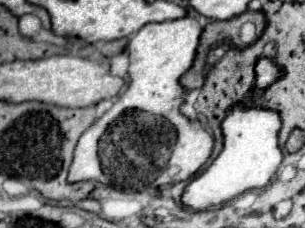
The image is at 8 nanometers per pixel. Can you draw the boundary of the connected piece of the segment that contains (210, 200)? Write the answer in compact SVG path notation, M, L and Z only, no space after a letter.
M246 101L236 103L226 111L226 117L220 123L220 127L224 135L224 147L220 155L212 161L210 167L198 173L184 187L182 203L192 211L204 211L214 205L224 205L226 201L232 201L234 197L242 195L248 189L266 187L282 163L282 151L278 145L282 119L280 113L276 113L274 109L254 107L248 105Z

